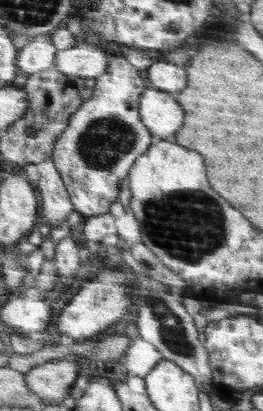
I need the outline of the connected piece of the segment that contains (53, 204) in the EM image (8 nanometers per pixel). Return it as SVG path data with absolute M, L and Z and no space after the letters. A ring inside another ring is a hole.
M49 157L44 163L39 164L38 170L41 174L38 181L39 191L43 197L40 214L45 222L39 223L37 231L44 240L52 231L54 224L74 221L77 219L77 212L55 157Z

